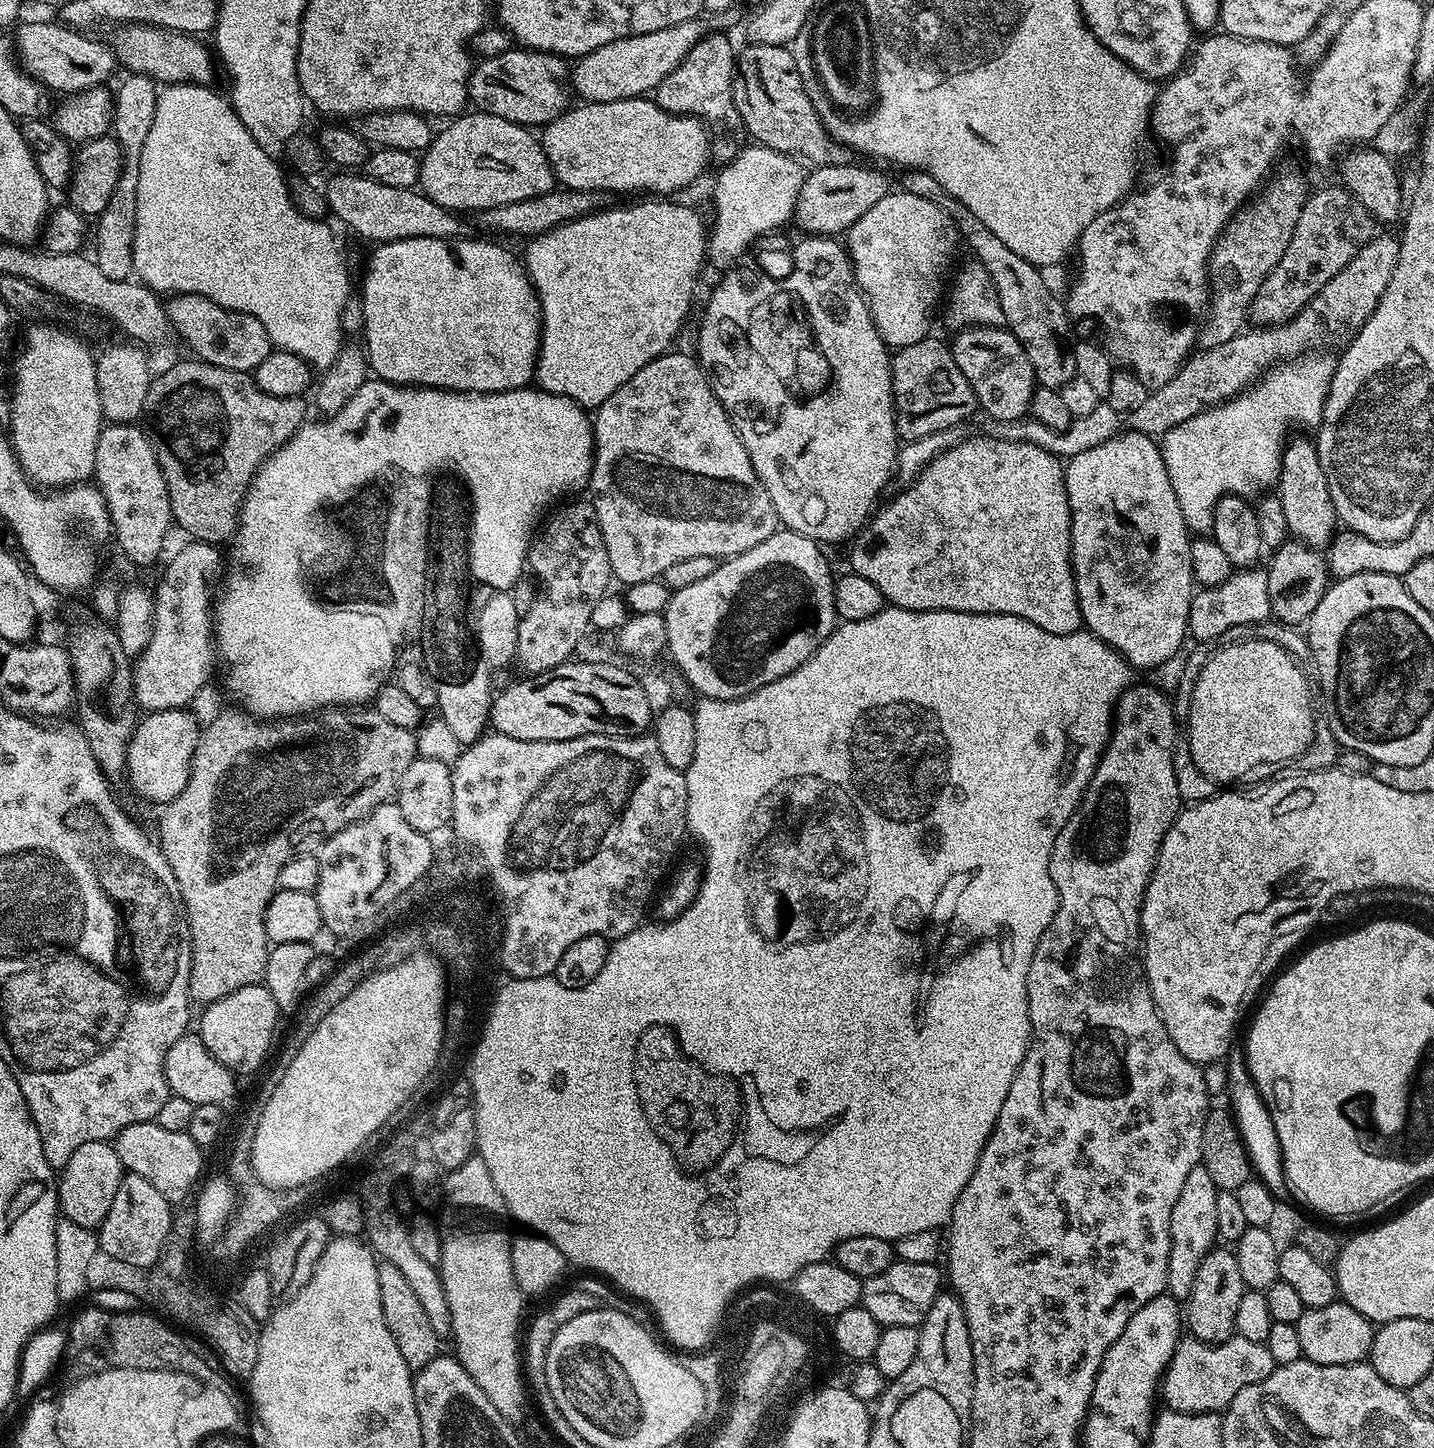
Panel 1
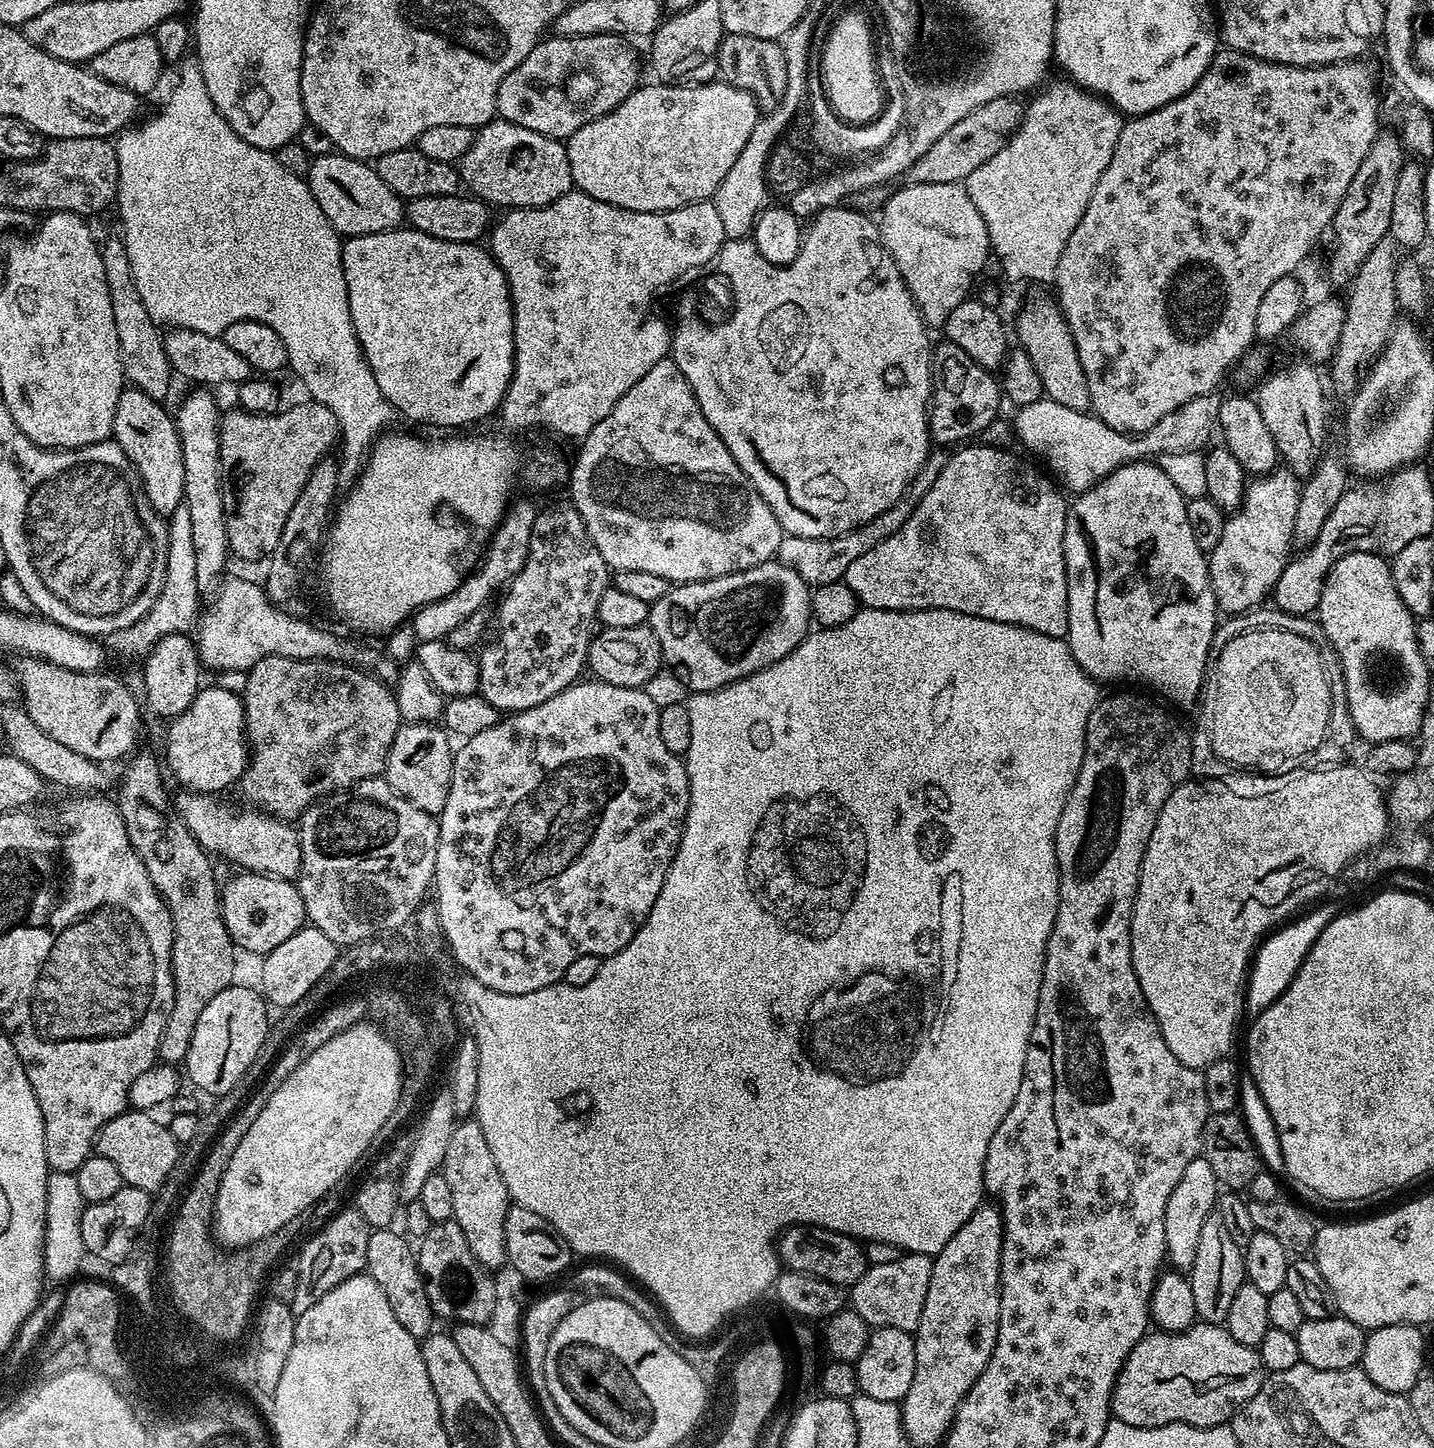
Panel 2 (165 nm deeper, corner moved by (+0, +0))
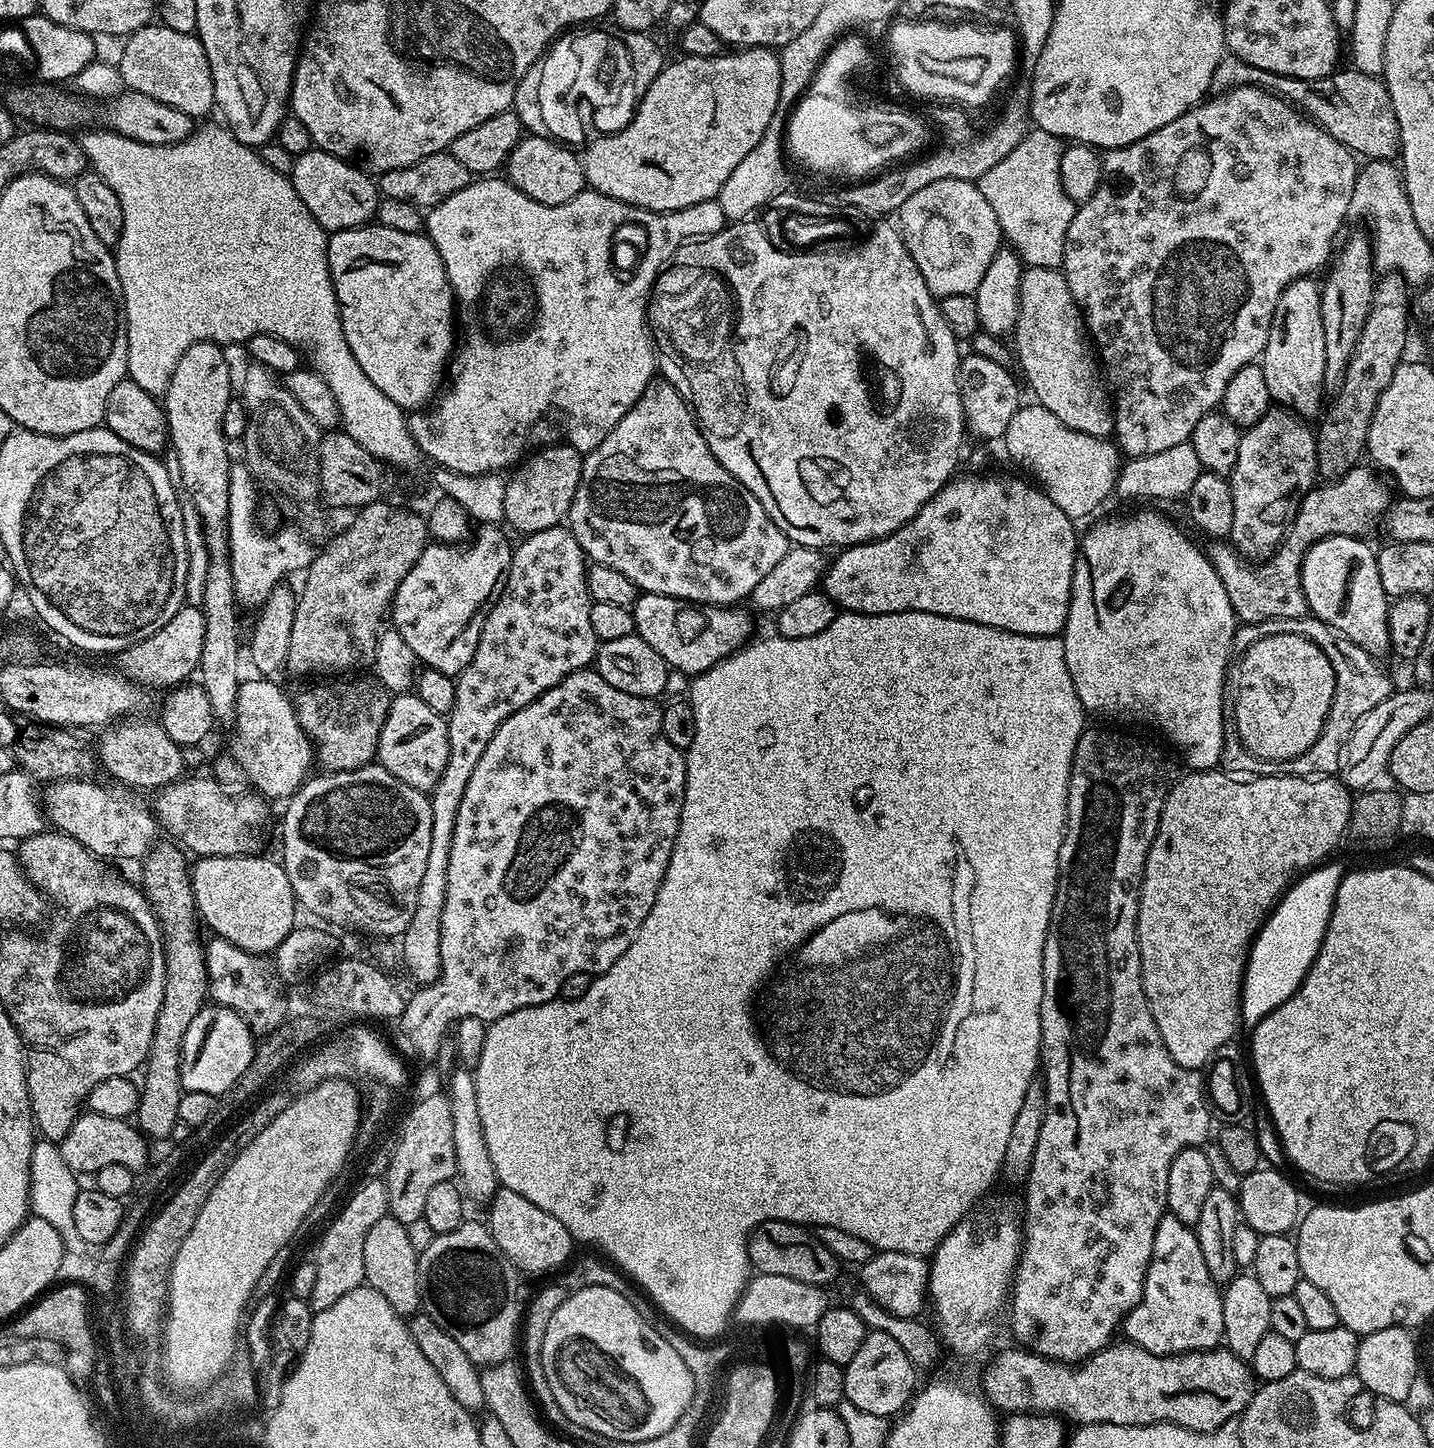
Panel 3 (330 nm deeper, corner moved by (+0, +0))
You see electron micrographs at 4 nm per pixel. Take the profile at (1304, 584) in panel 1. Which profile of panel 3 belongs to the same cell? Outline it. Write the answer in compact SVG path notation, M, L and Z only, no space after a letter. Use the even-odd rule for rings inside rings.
M1384 274L1375 281L1366 326L1362 326L1358 346L1354 346L1354 354L1346 366L1342 386L1331 397L1332 409L1323 413L1319 421L1320 432L1318 428L1315 433L1316 470L1321 477L1345 476L1351 468L1361 463L1365 455L1370 418L1378 406L1378 398L1382 390L1390 386L1394 370L1406 356L1404 347L1408 344L1408 304L1410 308L1408 292L1410 285L1399 274Z

